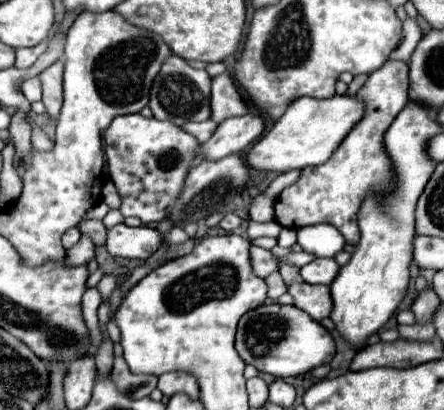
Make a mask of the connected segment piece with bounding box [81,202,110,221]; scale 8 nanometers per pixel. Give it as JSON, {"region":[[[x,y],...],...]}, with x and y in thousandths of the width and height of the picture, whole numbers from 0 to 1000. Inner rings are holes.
{"region":[[[225,495],[209,507],[205,507],[185,532],[182,539],[194,539],[198,534],[218,534],[232,537],[232,532],[241,524],[248,515],[248,507],[234,495]]]}

